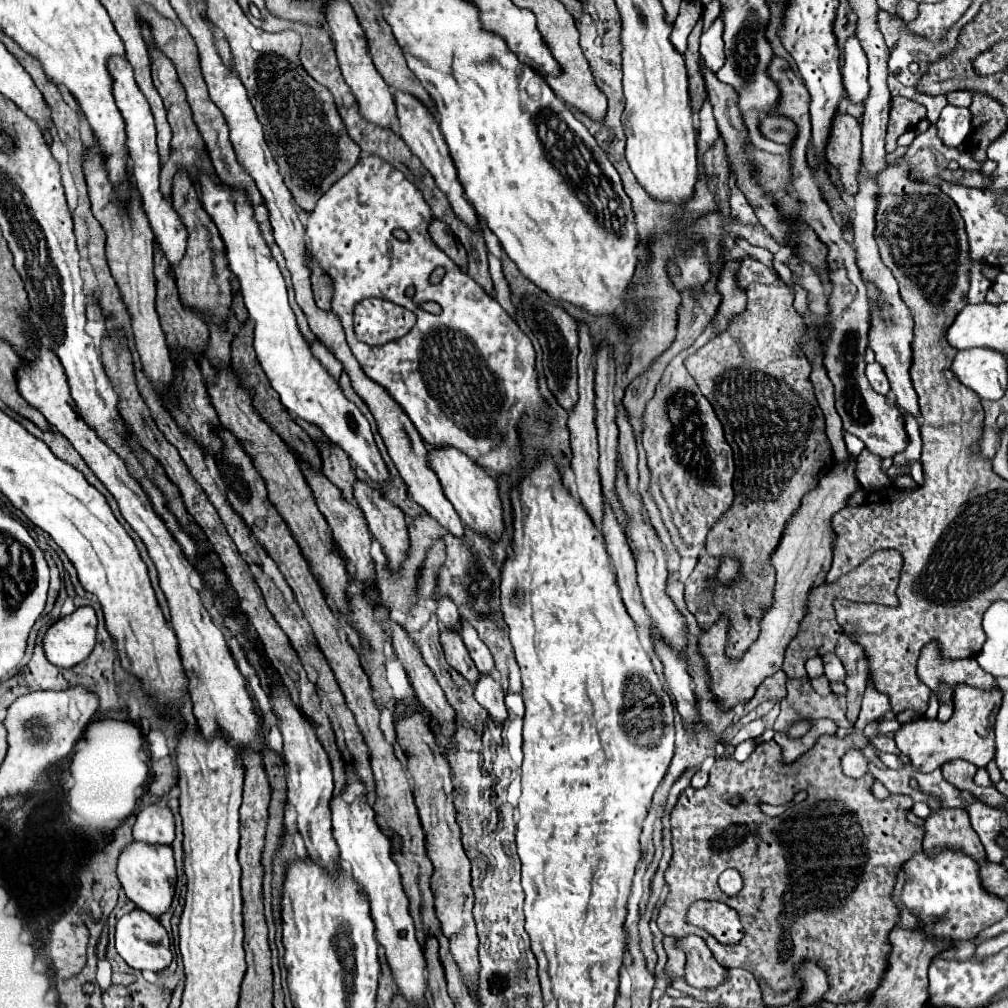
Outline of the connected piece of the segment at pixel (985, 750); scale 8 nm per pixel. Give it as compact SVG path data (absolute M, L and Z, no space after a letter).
M955 685L955 711L949 721L941 723L939 719L919 717L915 721L903 723L895 733L895 743L903 755L909 755L913 765L921 771L933 771L951 759L965 759L977 767L987 767L987 763L995 755L995 741L993 741L993 721L999 709L1001 691L999 687L993 689L979 689L971 685Z

